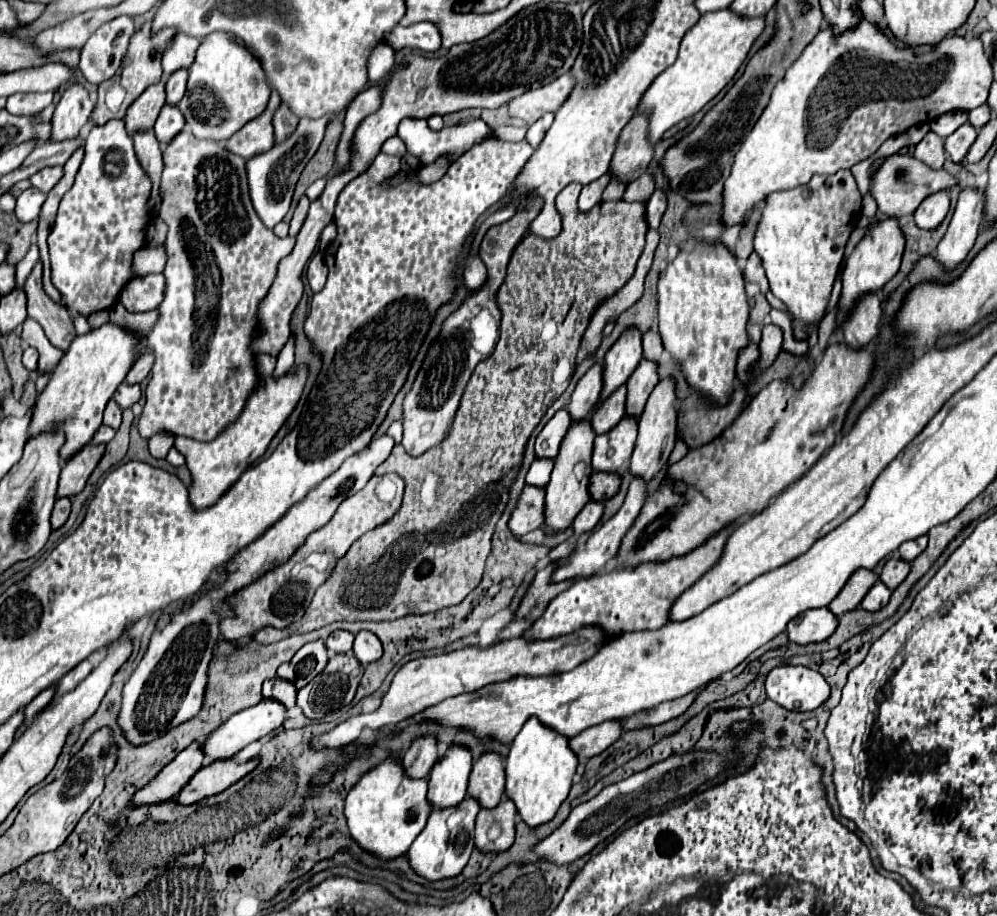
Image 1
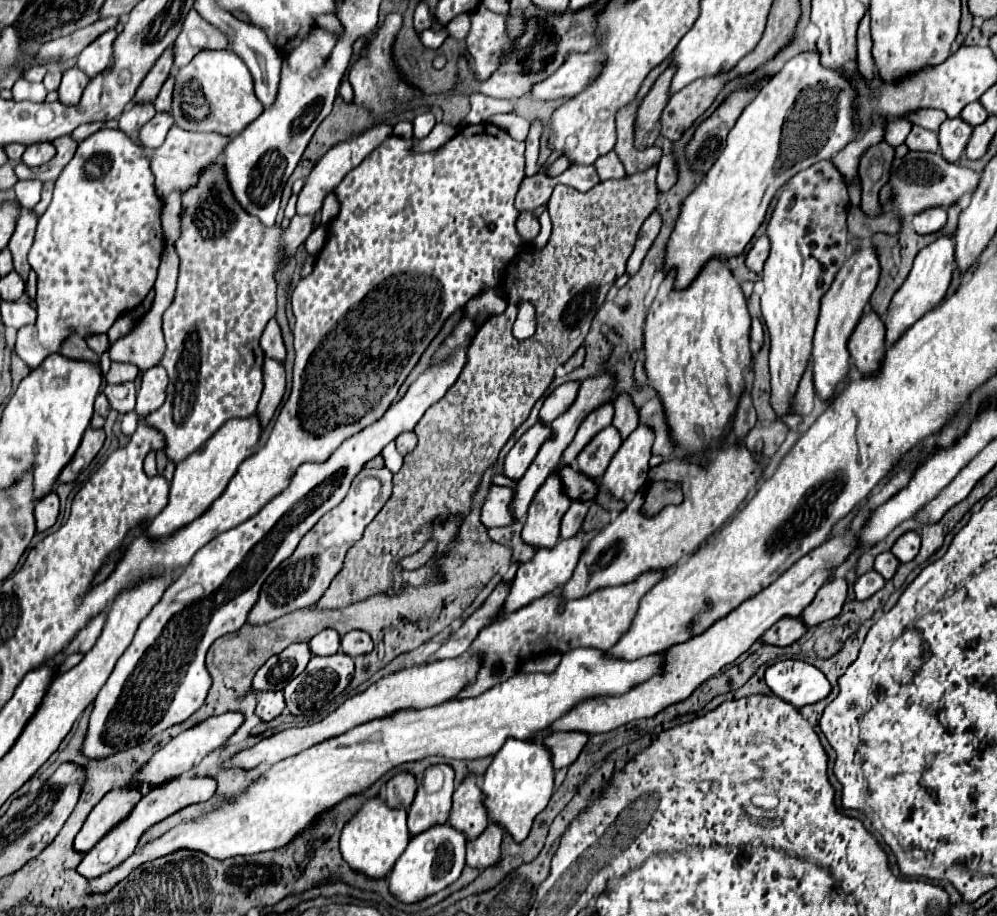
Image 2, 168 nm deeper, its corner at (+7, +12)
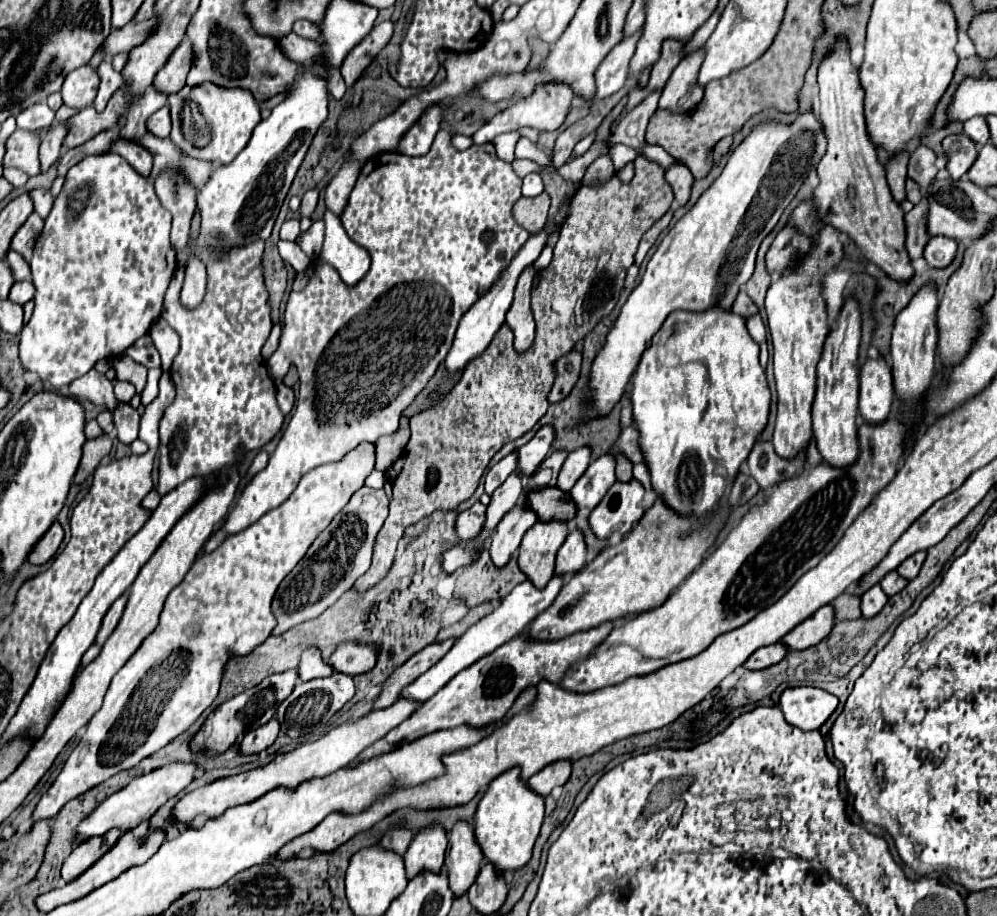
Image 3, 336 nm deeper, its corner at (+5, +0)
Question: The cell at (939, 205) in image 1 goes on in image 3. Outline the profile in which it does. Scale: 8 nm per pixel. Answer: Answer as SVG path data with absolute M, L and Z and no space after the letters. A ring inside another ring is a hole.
M931 237L927 247L925 247L925 259L931 267L947 267L957 255L957 243L953 239L943 239L943 237Z

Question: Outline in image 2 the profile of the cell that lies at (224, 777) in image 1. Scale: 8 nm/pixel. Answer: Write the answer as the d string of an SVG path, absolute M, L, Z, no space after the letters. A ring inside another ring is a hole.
M179 775L177 779L169 779L169 783L163 783L159 787L155 787L153 791L149 791L137 805L135 809L129 813L129 817L119 823L109 835L105 835L105 839L101 839L91 851L85 853L83 861L79 863L79 873L83 877L101 877L103 873L115 869L117 865L121 865L137 847L137 841L139 837L155 823L163 821L165 817L169 817L171 813L187 807L187 805L193 805L193 803L201 803L201 801L207 801L215 795L215 789L217 789L217 781L213 777L201 777L201 775Z

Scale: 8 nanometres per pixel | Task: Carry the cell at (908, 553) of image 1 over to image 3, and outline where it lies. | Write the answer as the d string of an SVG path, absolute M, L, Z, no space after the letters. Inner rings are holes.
M921 551L921 553L911 555L909 559L905 559L905 565L901 565L901 567L897 569L899 575L905 577L905 579L915 579L915 577L919 575L919 571L921 571L921 565L923 565L925 557L927 557L927 553Z

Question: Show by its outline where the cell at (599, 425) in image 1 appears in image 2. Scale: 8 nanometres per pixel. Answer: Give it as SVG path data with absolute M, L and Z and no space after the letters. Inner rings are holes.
M611 401L603 403L601 407L597 407L595 411L591 411L583 419L583 423L579 425L579 431L573 437L571 445L565 449L563 461L569 465L579 455L579 451L589 443L589 439L593 439L601 429L605 429L607 425L611 425L611 419L613 419L613 405L611 405Z

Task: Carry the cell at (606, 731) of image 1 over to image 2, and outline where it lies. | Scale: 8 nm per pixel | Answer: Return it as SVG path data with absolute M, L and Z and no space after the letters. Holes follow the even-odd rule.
M553 731L543 739L543 743L551 749L555 769L571 765L579 757L587 741L589 741L589 735L581 731Z

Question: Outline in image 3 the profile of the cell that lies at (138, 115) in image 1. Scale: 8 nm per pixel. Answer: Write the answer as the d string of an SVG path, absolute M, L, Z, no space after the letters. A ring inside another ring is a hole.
M185 37L179 47L173 51L173 55L169 57L169 61L161 67L161 71L155 75L155 83L153 87L165 95L177 93L187 79L187 73L191 69L193 63L193 47L191 41Z

